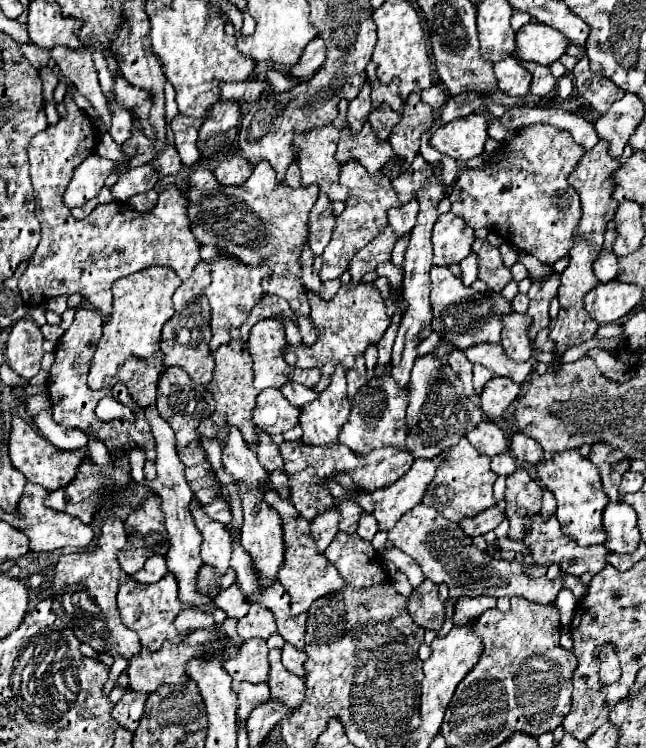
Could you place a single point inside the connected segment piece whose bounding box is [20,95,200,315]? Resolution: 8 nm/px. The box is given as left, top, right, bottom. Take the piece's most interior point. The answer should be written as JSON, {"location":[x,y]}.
{"location":[114,241]}

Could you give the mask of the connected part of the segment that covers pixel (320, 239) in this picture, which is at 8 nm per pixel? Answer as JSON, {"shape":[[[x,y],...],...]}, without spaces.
{"shape":[[[321,193],[310,213],[308,247],[312,249],[314,257],[320,257],[324,247],[330,241],[330,225],[328,223],[334,223],[334,217],[330,213],[330,205],[332,203],[328,201],[328,196]]]}

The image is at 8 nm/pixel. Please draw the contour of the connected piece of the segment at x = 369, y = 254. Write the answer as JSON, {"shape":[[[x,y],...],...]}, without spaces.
{"shape":[[[388,225],[386,229],[382,229],[378,233],[376,239],[370,241],[368,247],[360,249],[352,261],[350,261],[350,275],[352,275],[352,283],[358,283],[366,273],[374,271],[380,263],[386,263],[390,261],[390,255],[392,255],[392,249],[396,245],[396,233],[392,233],[392,227]]]}

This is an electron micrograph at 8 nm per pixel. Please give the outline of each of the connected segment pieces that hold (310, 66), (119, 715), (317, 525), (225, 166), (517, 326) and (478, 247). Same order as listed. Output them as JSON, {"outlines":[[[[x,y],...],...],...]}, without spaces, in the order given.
{"outlines":[[[[316,39],[316,41],[310,41],[304,49],[304,53],[300,55],[300,61],[292,67],[292,75],[300,77],[300,79],[310,79],[312,73],[318,71],[318,67],[322,65],[324,61],[324,41],[322,39]]],[[[128,691],[112,709],[112,717],[118,721],[118,725],[136,731],[140,717],[142,717],[142,709],[144,709],[144,701],[146,701],[146,693],[136,693],[136,691]]],[[[332,507],[330,511],[318,515],[312,523],[312,539],[314,539],[314,545],[320,553],[324,553],[324,549],[330,545],[330,541],[336,537],[338,533],[338,509]]],[[[234,155],[232,159],[228,161],[222,161],[216,169],[214,169],[214,175],[216,179],[222,183],[222,185],[242,185],[248,177],[250,177],[250,163],[244,161],[244,157],[240,155]]],[[[512,313],[512,315],[506,315],[502,321],[504,321],[502,347],[504,347],[506,355],[512,361],[528,361],[532,357],[532,349],[528,343],[526,329],[528,329],[532,319],[528,315]]],[[[476,239],[472,245],[472,251],[478,255],[478,278],[492,291],[500,293],[512,281],[512,273],[503,264],[499,249],[484,239]]]]}

